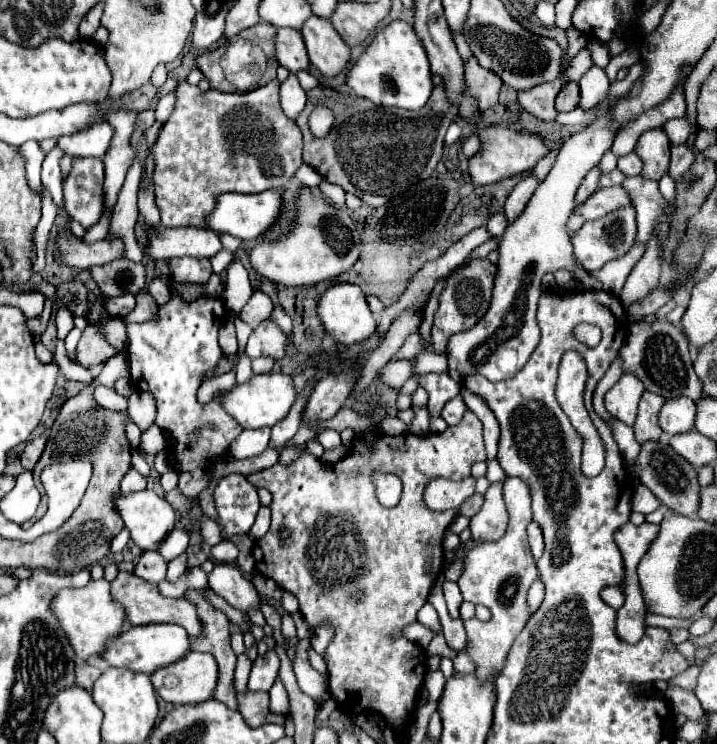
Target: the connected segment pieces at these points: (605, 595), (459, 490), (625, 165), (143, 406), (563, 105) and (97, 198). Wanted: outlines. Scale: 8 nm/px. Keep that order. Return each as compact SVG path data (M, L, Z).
M608 586L608 588L604 588L600 596L602 596L602 600L604 600L608 606L612 606L614 610L618 610L618 608L624 604L624 594L622 594L622 590L620 590L618 586Z
M472 476L460 482L434 478L432 482L428 482L424 490L424 504L432 510L448 510L452 506L462 504L468 496L472 496L474 486L476 486L476 478Z
M630 152L630 154L626 154L626 156L622 156L620 160L618 160L618 168L626 174L626 176L636 176L636 174L640 174L642 172L642 160L640 160L640 156L636 154L636 152Z
M134 392L128 398L128 416L142 432L146 432L154 424L154 418L156 418L156 402L152 394Z
M568 82L560 94L556 96L556 110L558 112L568 112L574 110L578 106L578 96L580 96L580 88L578 82Z
M74 158L72 172L64 180L66 214L84 228L102 218L104 166L100 158Z

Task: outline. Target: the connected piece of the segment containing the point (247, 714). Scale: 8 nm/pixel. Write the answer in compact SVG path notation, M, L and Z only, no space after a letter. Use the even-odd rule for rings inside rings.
M236 692L236 700L238 700L238 712L242 714L244 722L250 728L258 728L268 722L274 722L274 724L286 722L284 714L274 714L270 710L268 692L244 692L244 694Z

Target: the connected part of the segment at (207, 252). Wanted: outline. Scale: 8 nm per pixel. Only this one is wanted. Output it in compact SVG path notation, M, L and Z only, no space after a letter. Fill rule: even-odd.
M164 228L148 230L150 246L144 250L154 260L170 260L176 256L212 258L222 250L222 242L214 230L198 228Z

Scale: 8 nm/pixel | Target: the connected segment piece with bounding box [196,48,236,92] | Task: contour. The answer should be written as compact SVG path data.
M216 48L216 50L210 50L206 54L200 54L196 58L196 68L206 76L210 78L212 82L212 88L216 90L222 90L222 92L236 92L234 86L224 78L224 72L220 68L220 56L222 56L222 50Z

